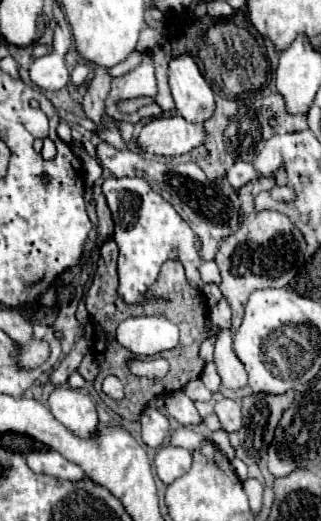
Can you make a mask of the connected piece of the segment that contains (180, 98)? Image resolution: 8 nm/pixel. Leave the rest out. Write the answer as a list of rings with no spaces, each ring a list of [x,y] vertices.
[[[188,52],[170,60],[168,82],[176,110],[184,120],[206,122],[212,116],[216,108],[214,92]]]

